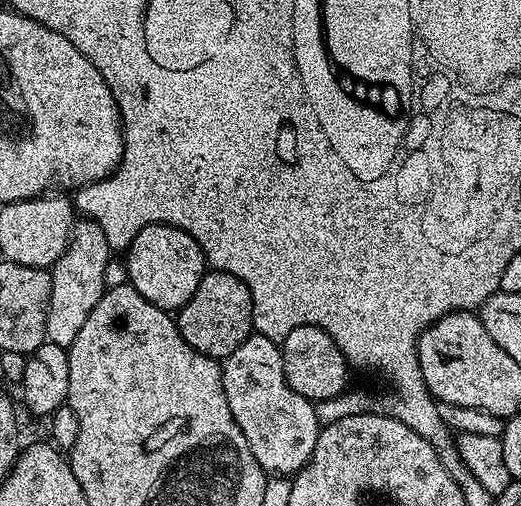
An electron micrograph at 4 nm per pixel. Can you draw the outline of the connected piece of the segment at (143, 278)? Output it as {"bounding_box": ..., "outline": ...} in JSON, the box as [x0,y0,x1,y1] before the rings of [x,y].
{"bounding_box":[124,224,207,312],"outline":[[[151,224],[140,230],[135,240],[131,240],[124,258],[125,266],[129,269],[128,285],[133,286],[148,302],[155,304],[160,310],[170,312],[180,310],[183,304],[187,304],[187,300],[191,300],[191,296],[195,296],[195,288],[199,288],[199,280],[207,273],[205,253],[199,248],[197,241],[187,236],[187,232],[167,224]]]}

